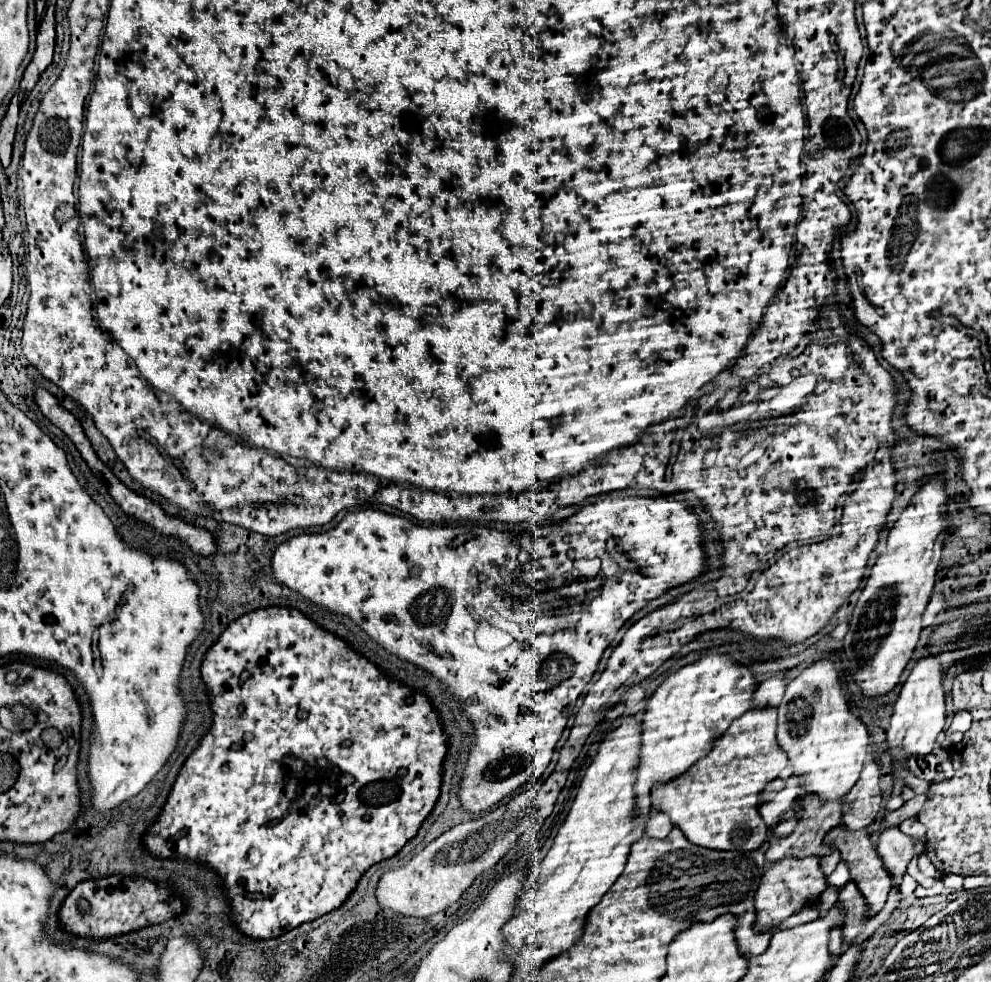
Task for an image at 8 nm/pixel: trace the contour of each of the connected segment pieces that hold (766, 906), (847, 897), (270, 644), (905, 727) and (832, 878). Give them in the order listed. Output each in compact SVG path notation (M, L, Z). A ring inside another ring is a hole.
M786 856L782 860L776 860L762 876L760 888L756 892L756 926L754 926L756 932L776 928L790 914L802 910L808 904L816 904L824 888L826 888L826 876L820 870L818 856L806 856L806 858Z
M852 880L840 890L838 900L846 908L842 940L848 944L862 944L864 940L868 940L876 932L876 928L882 926L890 918L890 914L894 912L894 908L900 902L900 898L896 894L890 894L882 912L878 912L874 916L866 916L866 898L862 896L862 892L858 892L858 886Z
M260 608L240 616L230 622L228 628L220 634L220 638L208 648L204 660L200 664L200 674L206 684L206 692L212 708L212 724L208 732L202 736L194 752L186 758L176 776L176 782L170 790L166 804L162 806L162 816L150 824L144 834L144 848L148 854L156 858L178 858L200 862L218 874L222 888L230 900L230 922L246 936L268 940L278 938L284 932L312 922L330 910L338 908L348 894L356 888L358 878L376 862L394 856L410 838L416 836L420 824L434 808L434 802L440 794L440 778L442 778L442 760L446 756L446 736L442 732L442 724L430 706L428 698L402 686L394 680L388 680L374 664L356 654L348 644L334 634L322 630L318 624L308 620L302 612L292 608ZM350 774L354 778L352 784L340 786L340 776ZM324 784L332 784L332 788L322 788Z
M930 654L916 660L912 672L908 674L908 680L902 684L898 700L894 702L892 722L886 732L888 746L904 748L906 758L914 754L930 754L936 746L936 736L946 726L946 698L942 688L942 676L944 672L940 664L940 656Z
M841 860L836 866L836 870L827 878L827 884L832 884L832 886L836 886L836 888L840 890L840 888L846 884L846 880L850 880L850 876L848 876L848 866Z

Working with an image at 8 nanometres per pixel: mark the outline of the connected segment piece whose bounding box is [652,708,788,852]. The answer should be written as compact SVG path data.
M752 708L731 723L728 732L714 742L714 748L694 768L688 768L670 784L656 784L652 806L668 812L672 824L696 846L750 852L766 840L766 830L760 830L754 822L760 820L758 792L764 790L768 780L778 778L786 764L788 756L776 740L776 708Z

